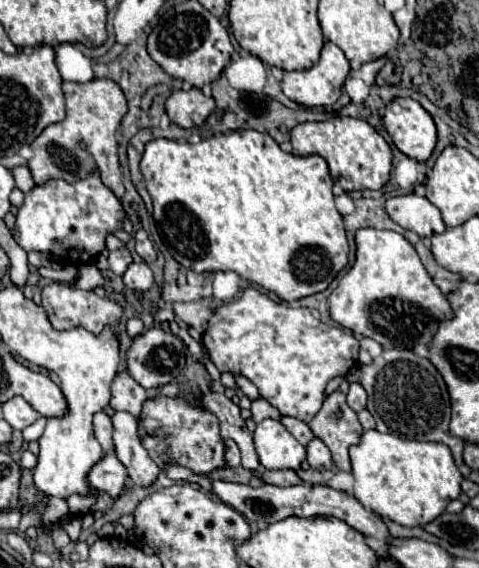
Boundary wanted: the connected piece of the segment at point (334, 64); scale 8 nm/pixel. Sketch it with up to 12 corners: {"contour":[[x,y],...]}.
{"contour":[[333,42],[309,70],[285,72],[283,94],[307,108],[339,100],[349,60]]}

